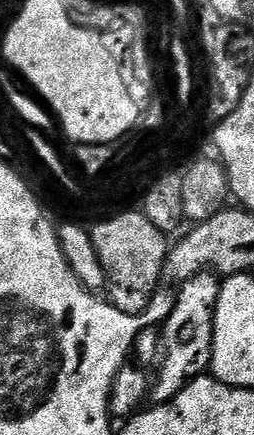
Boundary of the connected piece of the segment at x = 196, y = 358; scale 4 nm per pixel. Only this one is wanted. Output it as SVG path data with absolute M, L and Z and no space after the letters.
M215 273L195 274L190 280L179 283L174 310L162 325L162 353L158 369L150 386L153 403L169 402L194 379L201 377L212 365L212 337L214 312L220 295L221 279Z

